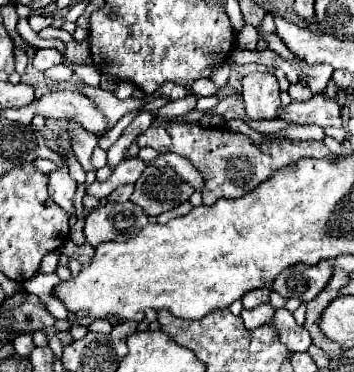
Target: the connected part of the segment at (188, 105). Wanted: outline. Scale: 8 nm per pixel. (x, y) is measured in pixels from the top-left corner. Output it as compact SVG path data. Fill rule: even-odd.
M187 94L185 98L171 100L167 106L163 106L161 110L157 110L155 114L157 114L157 118L167 118L167 120L173 122L173 120L177 120L177 118L187 116L187 114L195 108L197 100L199 100L199 96L195 96L195 94Z

